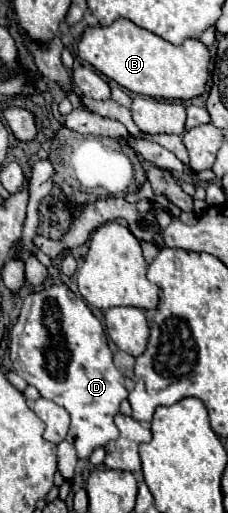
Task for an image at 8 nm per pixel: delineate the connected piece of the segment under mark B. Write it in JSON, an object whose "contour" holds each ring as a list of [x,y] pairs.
{"contour":[[[117,19],[107,27],[87,27],[79,41],[77,53],[83,61],[91,63],[97,71],[117,81],[121,87],[137,95],[157,99],[197,97],[205,91],[209,77],[209,49],[201,41],[187,39],[183,45],[173,45],[129,19]]]}

